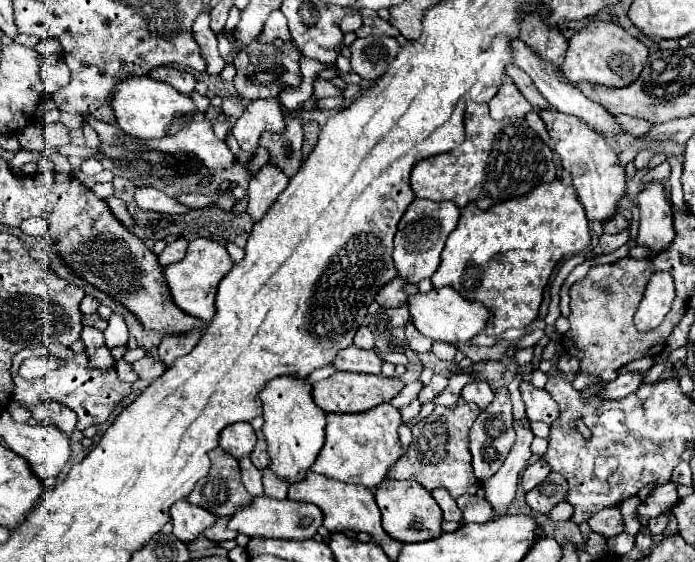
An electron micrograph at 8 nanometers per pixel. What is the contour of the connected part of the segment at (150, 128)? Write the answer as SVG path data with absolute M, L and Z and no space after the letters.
M143 75L143 77L131 77L115 87L113 111L117 115L117 125L131 137L163 139L165 135L169 135L169 127L171 127L173 119L195 113L199 109L193 105L189 95L183 95L183 93L175 91L171 85L165 85L161 81L155 81L147 75Z

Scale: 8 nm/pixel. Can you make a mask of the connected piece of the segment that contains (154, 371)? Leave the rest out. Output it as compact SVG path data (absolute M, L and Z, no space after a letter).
M145 355L143 359L133 363L133 371L139 375L139 379L145 379L145 381L155 381L157 377L163 375L165 369L167 367L161 361L157 361L157 359L149 357L149 355Z

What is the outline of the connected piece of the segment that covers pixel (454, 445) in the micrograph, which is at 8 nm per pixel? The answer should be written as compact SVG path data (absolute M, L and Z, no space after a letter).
M463 397L453 407L441 407L435 405L433 413L425 419L421 419L413 431L413 441L407 449L407 453L397 461L397 465L389 471L391 479L413 479L421 483L427 491L445 487L449 493L457 499L465 493L477 493L481 483L477 481L473 469L471 469L471 453L469 453L469 429L481 409L473 403L467 403Z

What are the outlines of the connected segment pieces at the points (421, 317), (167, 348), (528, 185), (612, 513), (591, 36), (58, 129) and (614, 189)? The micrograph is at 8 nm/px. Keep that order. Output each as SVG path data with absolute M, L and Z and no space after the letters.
M441 287L441 289L431 289L427 293L409 295L407 307L411 323L419 333L431 337L433 341L445 341L445 343L467 343L471 337L475 337L485 329L489 319L489 313L485 313L485 309L479 303L463 299L453 287Z
M189 331L185 335L165 335L161 345L159 345L159 359L171 367L171 363L187 353L197 345L201 333L199 331Z
M471 103L465 111L465 141L449 153L419 161L411 171L411 187L419 199L453 201L457 207L473 201L485 211L495 203L525 195L541 183L551 183L555 177L553 151L525 119L493 121L487 103Z
M617 507L601 509L601 511L595 513L587 523L589 523L591 531L601 533L601 535L607 537L607 539L617 537L619 533L623 533L623 527L625 527L625 521L623 521L623 517L621 517L621 513L619 513Z
M593 21L581 31L573 33L569 39L569 49L565 53L565 61L561 65L561 73L569 83L589 81L605 87L625 87L637 81L641 69L647 61L647 47L629 35L623 27L615 23Z
M61 122L49 123L44 125L44 138L47 147L61 147L71 143L69 131Z
M539 109L537 113L551 135L553 151L559 155L563 169L573 179L573 187L587 211L587 217L599 223L613 217L617 213L617 201L625 193L625 171L623 167L619 167L619 157L615 155L611 145L605 141L603 135L585 125L579 117L555 109Z

